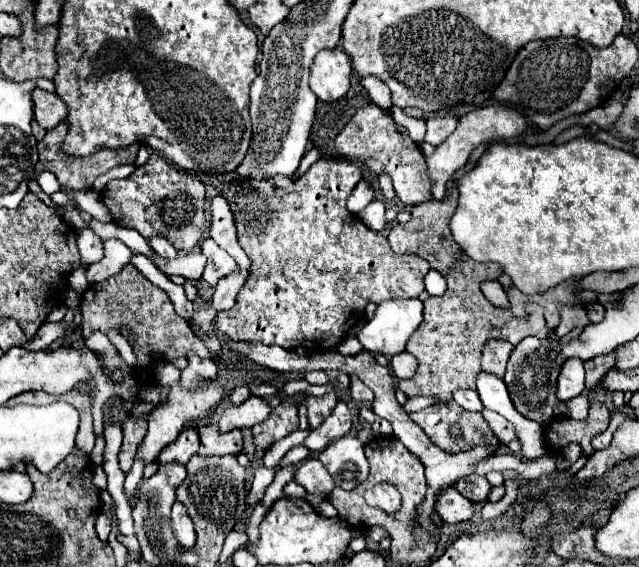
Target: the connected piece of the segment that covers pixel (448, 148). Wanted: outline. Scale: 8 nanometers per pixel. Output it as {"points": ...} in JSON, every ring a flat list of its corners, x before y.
{"points":[[496,103,490,105,490,107,482,107,482,109,474,109,474,111,466,113,466,115,462,115,460,121,458,121,458,127,454,129,454,133,442,145,436,147,434,155,426,157,428,173,430,173,430,179,434,181,434,185,432,185,434,199,442,199,444,197,448,179,452,179,452,175,466,165,466,161,468,161,468,157,470,157,474,147,478,147,480,143,518,139,526,129,528,129,526,119,516,109,512,109,512,107,508,107,508,105,503,103]]}

